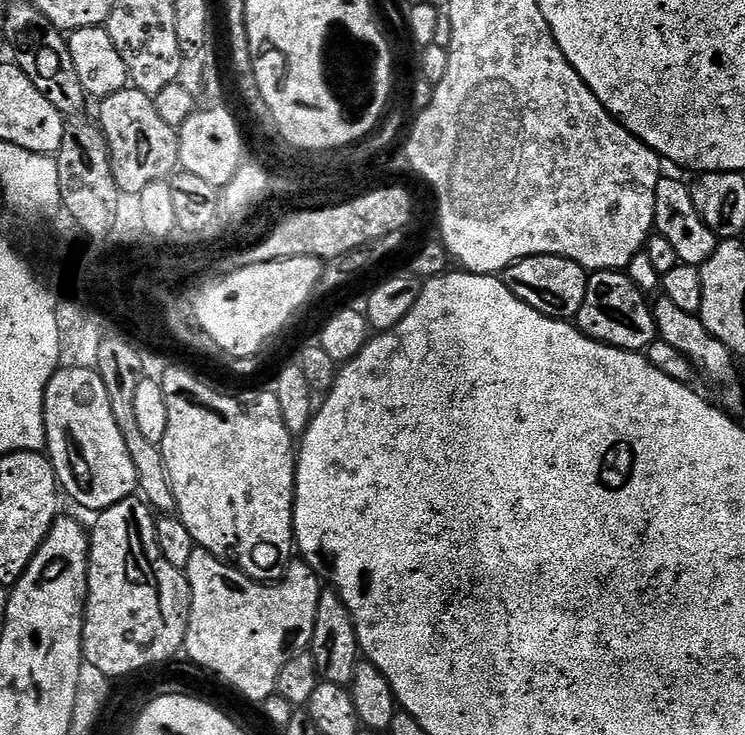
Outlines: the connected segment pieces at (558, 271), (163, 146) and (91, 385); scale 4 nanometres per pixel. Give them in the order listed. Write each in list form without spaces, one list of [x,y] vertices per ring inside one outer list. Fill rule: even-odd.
[[[527,256],[504,269],[502,279],[511,292],[538,314],[555,320],[575,321],[586,298],[589,273],[565,256]]]
[[[129,86],[99,101],[98,107],[98,123],[108,143],[114,178],[121,193],[138,194],[154,182],[168,180],[181,167],[179,131],[160,117],[153,97]]]
[[[59,367],[50,378],[44,395],[44,425],[48,442],[46,455],[52,461],[56,479],[65,497],[76,504],[89,508],[92,514],[99,514],[104,509],[118,502],[129,499],[137,491],[134,462],[130,462],[130,450],[126,450],[126,438],[114,422],[114,410],[110,408],[110,394],[106,394],[106,382],[92,369],[64,369]]]

